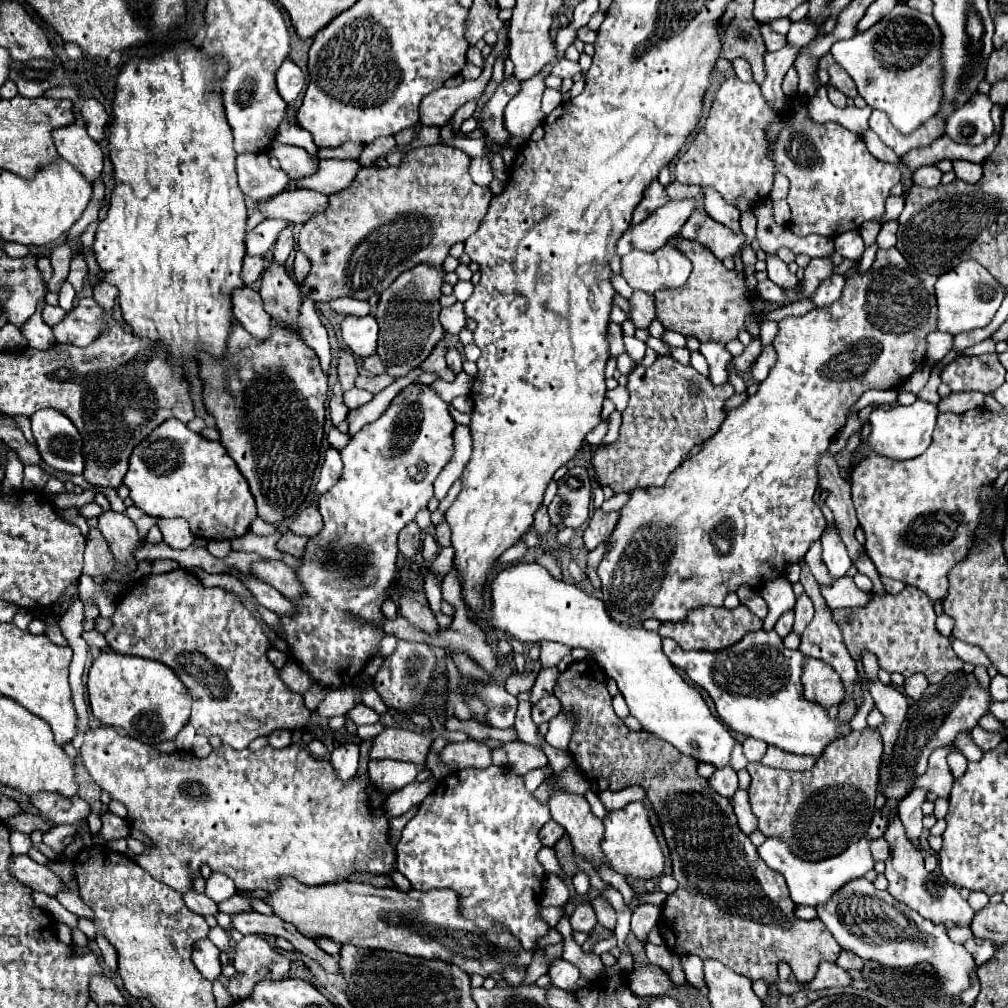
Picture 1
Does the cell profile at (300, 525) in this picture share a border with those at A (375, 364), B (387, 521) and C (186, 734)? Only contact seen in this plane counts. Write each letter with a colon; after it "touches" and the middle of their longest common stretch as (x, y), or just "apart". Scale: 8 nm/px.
A: apart
B: touches (322, 521)
C: apart

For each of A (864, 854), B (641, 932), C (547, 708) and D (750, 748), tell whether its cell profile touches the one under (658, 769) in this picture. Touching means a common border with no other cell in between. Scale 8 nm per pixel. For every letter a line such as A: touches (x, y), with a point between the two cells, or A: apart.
A: touches (777, 872)
B: touches (658, 916)
C: touches (558, 699)
D: apart

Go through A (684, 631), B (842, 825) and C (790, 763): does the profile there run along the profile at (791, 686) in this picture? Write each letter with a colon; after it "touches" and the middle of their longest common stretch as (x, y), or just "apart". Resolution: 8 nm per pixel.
A: touches (709, 650)
B: touches (832, 743)
C: touches (792, 752)

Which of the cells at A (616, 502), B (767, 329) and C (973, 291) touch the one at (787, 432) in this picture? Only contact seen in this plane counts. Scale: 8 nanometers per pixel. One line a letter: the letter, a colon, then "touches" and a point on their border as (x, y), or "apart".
A: touches (625, 503)
B: touches (777, 332)
C: touches (936, 303)

